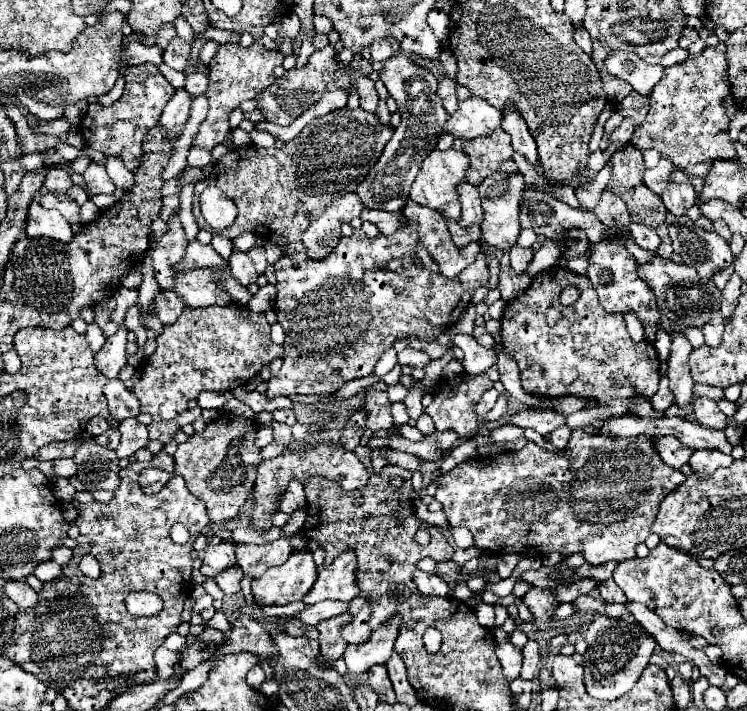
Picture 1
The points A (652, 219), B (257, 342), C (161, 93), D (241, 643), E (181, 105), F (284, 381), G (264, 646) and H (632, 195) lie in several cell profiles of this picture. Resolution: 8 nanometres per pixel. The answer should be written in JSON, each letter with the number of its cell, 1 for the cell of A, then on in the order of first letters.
{"A":1,"B":2,"C":3,"D":4,"E":5,"F":6,"G":4,"H":1}

